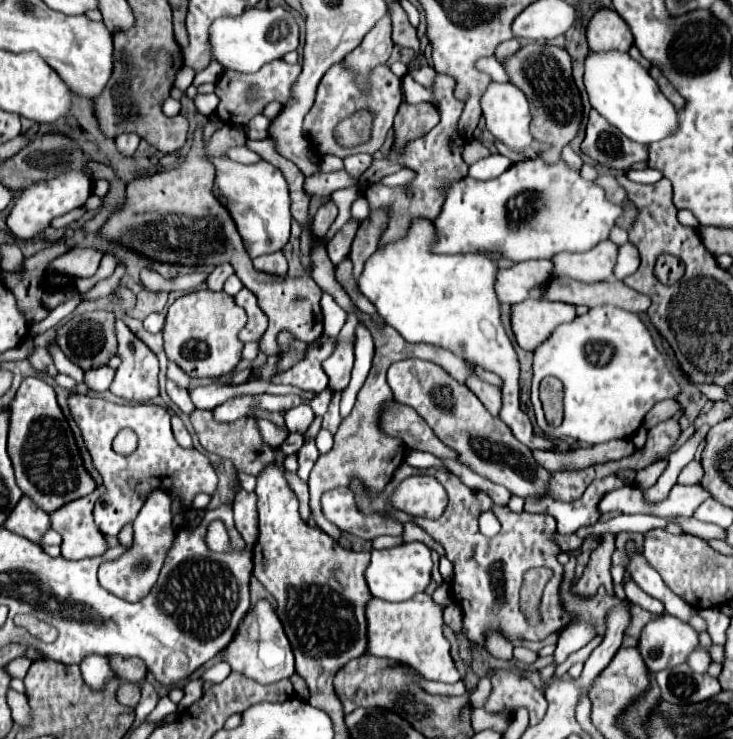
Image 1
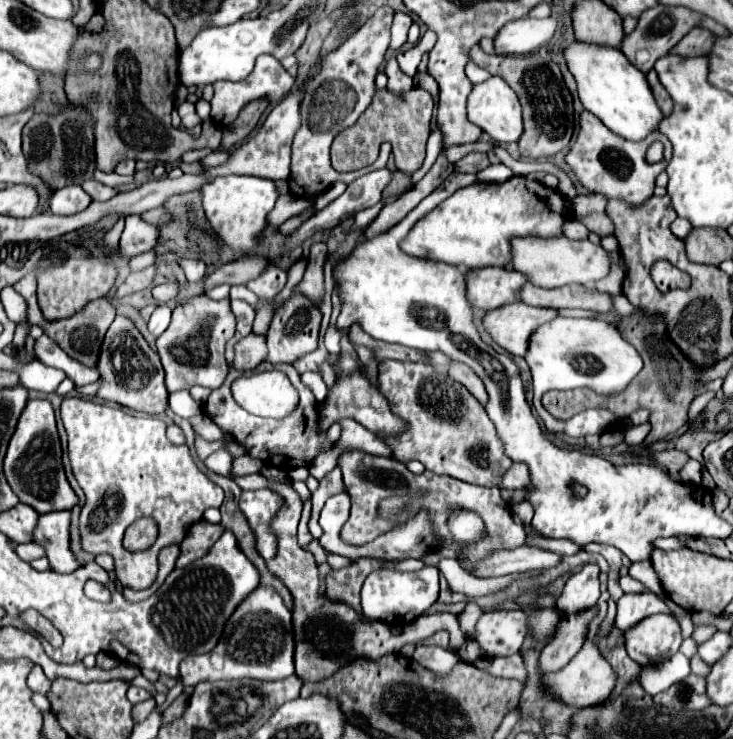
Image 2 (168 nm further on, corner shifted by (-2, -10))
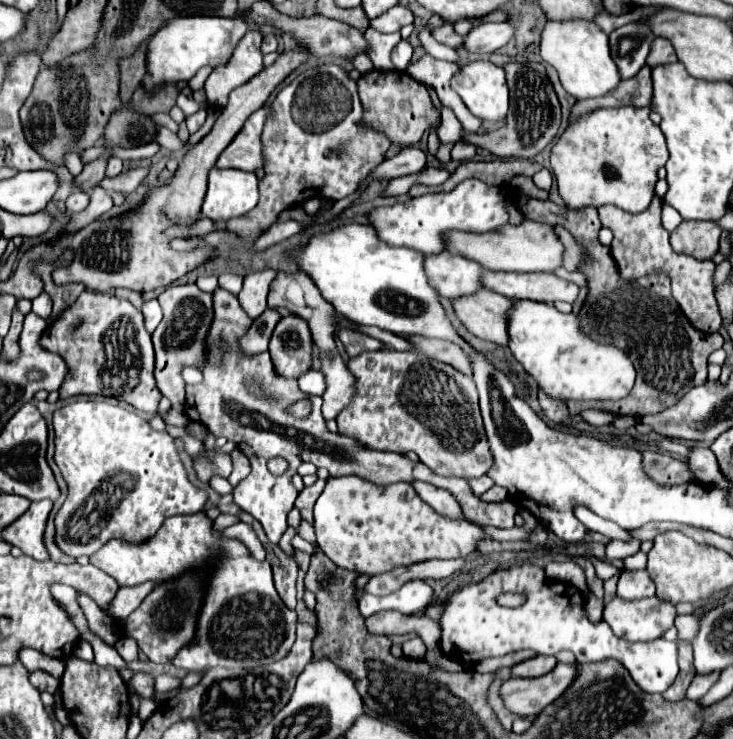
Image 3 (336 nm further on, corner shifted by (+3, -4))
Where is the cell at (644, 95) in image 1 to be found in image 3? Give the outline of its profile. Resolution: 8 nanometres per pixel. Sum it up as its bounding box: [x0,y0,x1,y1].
[541,21,621,101]

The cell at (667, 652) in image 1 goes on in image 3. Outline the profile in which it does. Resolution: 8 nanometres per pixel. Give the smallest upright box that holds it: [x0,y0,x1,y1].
[603,597,675,641]

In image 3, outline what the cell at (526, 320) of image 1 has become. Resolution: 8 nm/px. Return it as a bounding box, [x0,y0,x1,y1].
[453,289,513,345]

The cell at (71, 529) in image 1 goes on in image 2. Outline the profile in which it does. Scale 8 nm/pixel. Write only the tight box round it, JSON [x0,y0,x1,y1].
[32,511,78,573]

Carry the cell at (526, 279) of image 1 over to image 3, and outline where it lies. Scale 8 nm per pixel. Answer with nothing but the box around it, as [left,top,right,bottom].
[425,253,485,299]

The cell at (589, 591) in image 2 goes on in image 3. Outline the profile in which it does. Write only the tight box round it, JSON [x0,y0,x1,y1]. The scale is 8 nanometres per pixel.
[605,539,639,561]

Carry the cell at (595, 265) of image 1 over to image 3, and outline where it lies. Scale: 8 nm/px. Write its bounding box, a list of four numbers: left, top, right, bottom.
[451,219,565,273]

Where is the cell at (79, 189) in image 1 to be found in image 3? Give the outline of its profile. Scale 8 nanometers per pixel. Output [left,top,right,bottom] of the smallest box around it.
[65,193,89,213]

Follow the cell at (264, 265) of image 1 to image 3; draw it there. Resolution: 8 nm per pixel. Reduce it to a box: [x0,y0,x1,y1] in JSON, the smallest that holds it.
[237,269,277,319]

